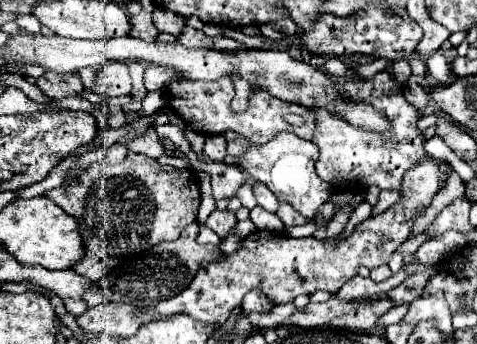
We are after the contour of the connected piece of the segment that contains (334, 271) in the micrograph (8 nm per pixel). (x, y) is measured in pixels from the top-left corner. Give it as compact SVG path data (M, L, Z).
M422 160L414 172L406 174L406 184L402 186L402 198L398 204L390 206L384 214L368 218L362 222L354 234L334 246L324 246L316 238L288 238L280 232L254 232L240 242L240 250L226 256L220 262L202 262L192 284L170 300L162 300L150 310L156 316L172 316L186 312L196 320L206 320L208 324L220 326L234 306L240 306L242 298L250 290L260 290L274 304L292 302L300 294L314 294L326 290L336 294L348 280L356 276L358 266L376 268L388 264L394 250L410 236L412 218L420 206L430 204L432 196L446 184L438 180L434 172L434 160Z

